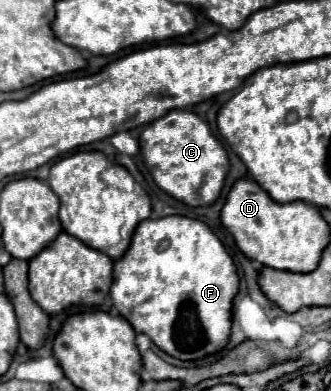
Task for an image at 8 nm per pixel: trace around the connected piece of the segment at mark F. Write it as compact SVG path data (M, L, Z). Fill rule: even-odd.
M168 215L138 223L128 251L114 261L114 283L110 287L110 297L118 313L134 327L136 333L146 333L172 357L194 361L210 353L218 353L228 343L232 327L230 311L238 293L238 283L240 279L232 257L202 221L182 215Z

